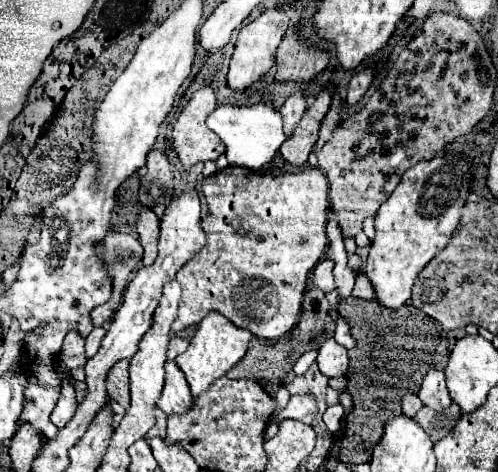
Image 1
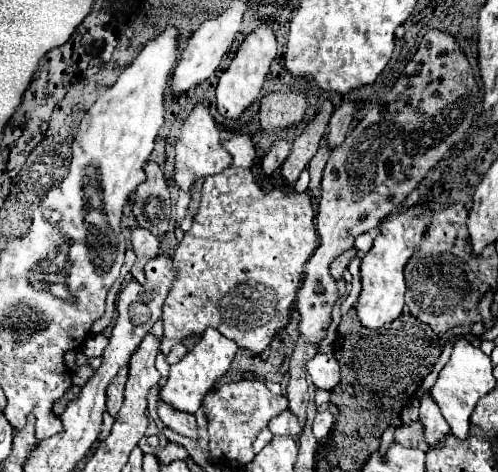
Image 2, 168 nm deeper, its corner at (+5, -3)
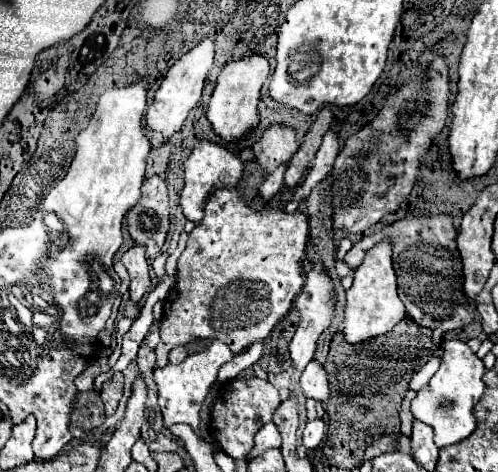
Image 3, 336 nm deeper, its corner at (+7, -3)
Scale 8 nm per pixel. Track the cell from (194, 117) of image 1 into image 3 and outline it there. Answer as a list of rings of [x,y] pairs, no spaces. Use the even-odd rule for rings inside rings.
[[[199,139],[191,151],[191,155],[185,159],[183,163],[183,173],[185,173],[185,187],[181,191],[181,209],[185,213],[187,219],[201,221],[203,217],[203,207],[207,197],[211,195],[213,189],[221,189],[221,187],[235,187],[243,175],[243,163],[239,157],[235,157],[229,149],[225,149],[223,145],[209,141],[209,139]]]

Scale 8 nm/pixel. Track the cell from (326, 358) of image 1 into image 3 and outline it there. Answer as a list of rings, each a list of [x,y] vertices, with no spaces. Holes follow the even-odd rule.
[[[311,361],[301,373],[301,391],[315,401],[325,401],[329,397],[329,375],[319,361]]]

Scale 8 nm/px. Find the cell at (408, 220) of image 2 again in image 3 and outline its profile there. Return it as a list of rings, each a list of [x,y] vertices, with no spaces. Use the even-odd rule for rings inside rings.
[[[389,239],[371,247],[361,263],[355,269],[355,279],[347,291],[345,303],[345,339],[349,343],[361,343],[365,339],[389,333],[401,319],[405,319],[405,307],[397,293],[397,277],[393,271],[393,243]]]

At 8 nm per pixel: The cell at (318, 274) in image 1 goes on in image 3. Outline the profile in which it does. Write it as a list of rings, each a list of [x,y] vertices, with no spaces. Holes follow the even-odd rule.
[[[409,215],[373,235],[363,237],[347,251],[343,261],[349,265],[349,269],[357,269],[365,251],[385,237],[393,241],[393,265],[399,277],[399,297],[413,321],[417,321],[421,327],[441,327],[443,331],[453,331],[461,325],[469,325],[475,319],[475,301],[465,295],[461,283],[461,255],[457,251],[457,229],[451,215]]]

